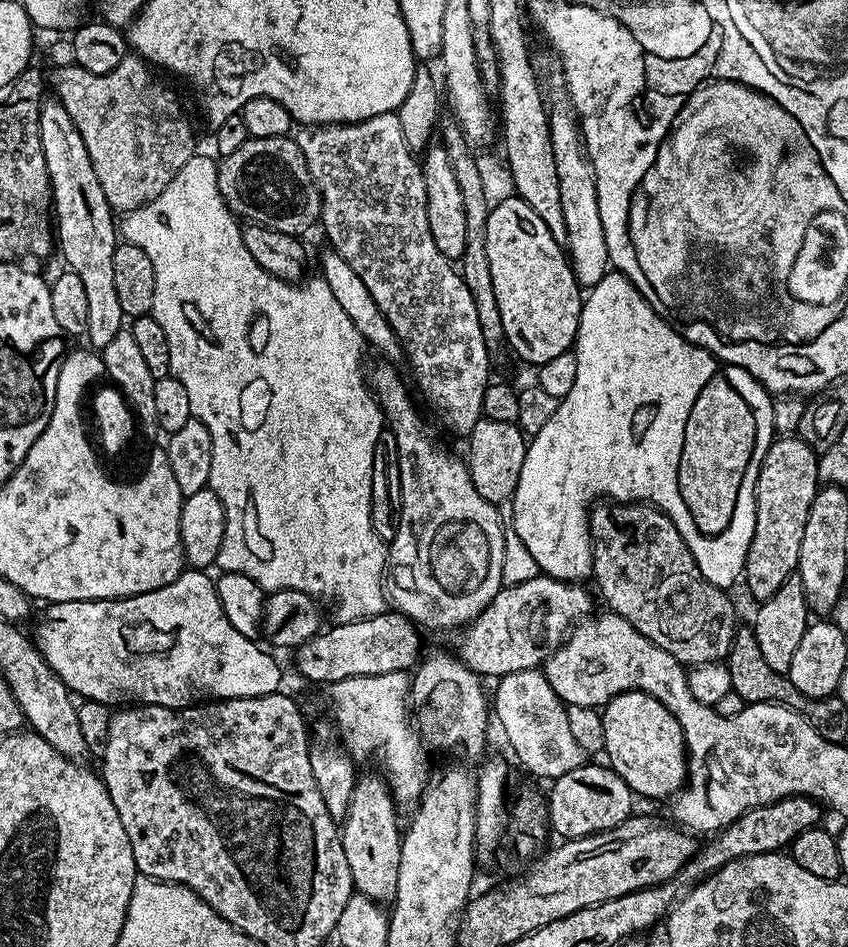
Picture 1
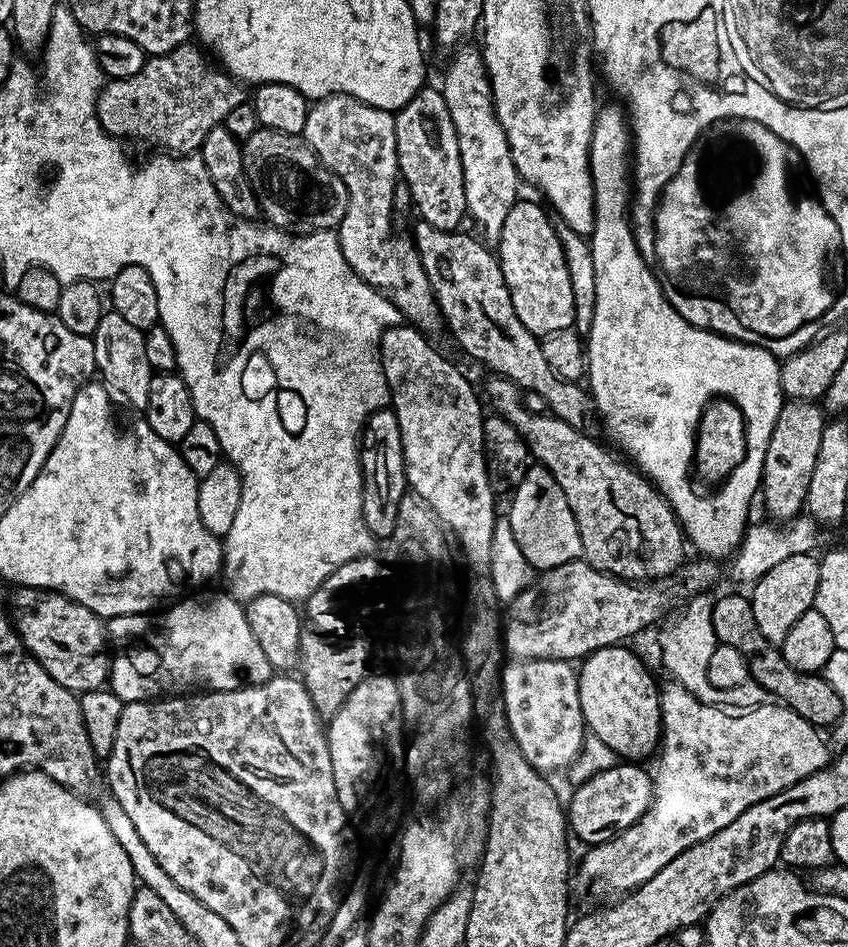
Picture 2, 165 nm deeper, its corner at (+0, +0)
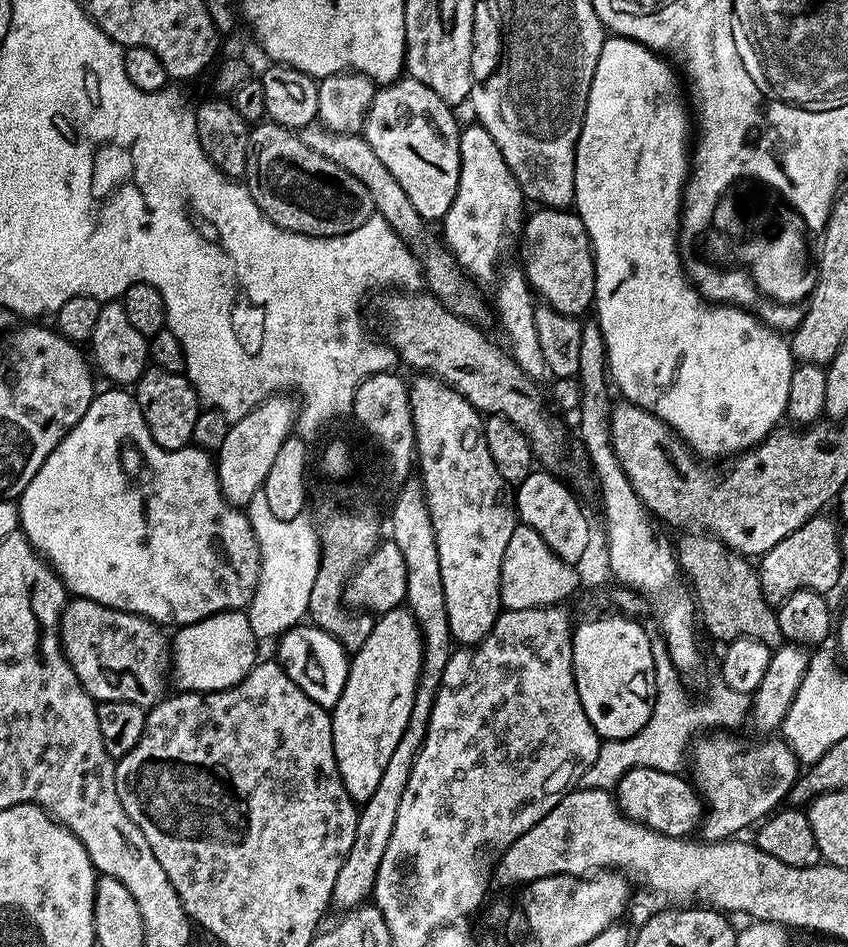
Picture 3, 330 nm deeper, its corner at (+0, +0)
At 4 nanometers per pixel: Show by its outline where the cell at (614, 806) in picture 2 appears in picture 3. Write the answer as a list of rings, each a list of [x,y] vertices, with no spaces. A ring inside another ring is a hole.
[[[635,768],[618,781],[614,795],[620,811],[638,824],[644,824],[650,830],[661,832],[663,836],[688,838],[692,831],[699,829],[706,811],[699,792],[683,775],[675,772],[663,772],[653,768]]]

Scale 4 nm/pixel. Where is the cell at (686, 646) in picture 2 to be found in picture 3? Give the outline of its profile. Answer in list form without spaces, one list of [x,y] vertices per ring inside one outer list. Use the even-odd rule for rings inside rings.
[[[663,642],[657,643],[652,653],[656,671],[656,701],[650,722],[646,722],[643,730],[630,738],[604,740],[598,750],[598,758],[594,758],[594,766],[586,770],[579,787],[615,789],[618,781],[635,768],[653,768],[663,772],[679,773],[680,763],[683,760],[685,763],[686,749],[693,739],[694,732],[698,734],[703,730],[736,730],[743,720],[745,723],[749,719],[752,710],[752,696],[749,693],[730,690],[720,682],[713,690],[708,704],[691,704],[687,694],[684,693],[684,684],[680,681],[683,680],[682,673],[677,670],[670,658],[667,645]]]

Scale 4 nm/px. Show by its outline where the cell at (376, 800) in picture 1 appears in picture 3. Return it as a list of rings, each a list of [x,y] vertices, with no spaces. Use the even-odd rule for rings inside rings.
[[[404,606],[379,613],[370,630],[370,638],[366,638],[366,642],[362,642],[360,649],[351,657],[342,698],[338,698],[331,713],[334,758],[338,762],[340,777],[352,800],[369,800],[374,790],[378,790],[378,782],[386,770],[386,762],[390,762],[390,754],[394,754],[398,742],[402,742],[402,734],[410,722],[423,661],[424,643],[420,637],[420,627],[414,614]]]

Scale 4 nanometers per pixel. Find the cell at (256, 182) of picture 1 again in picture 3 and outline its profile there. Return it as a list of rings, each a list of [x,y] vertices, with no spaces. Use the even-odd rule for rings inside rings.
[[[261,122],[249,131],[244,176],[248,193],[254,198],[258,210],[262,210],[270,222],[288,232],[301,232],[307,236],[341,236],[350,230],[358,230],[358,226],[374,214],[370,190],[366,190],[354,174],[346,174],[346,170],[342,170],[342,166],[334,166],[330,158],[314,154],[314,150],[303,144],[295,131],[280,124]]]

